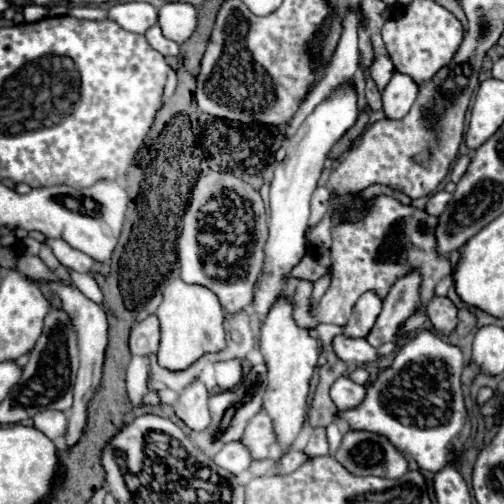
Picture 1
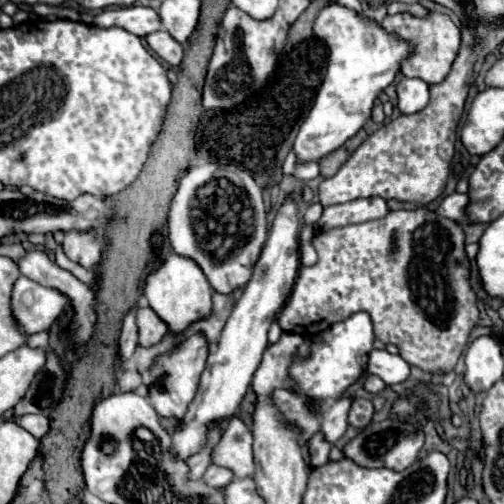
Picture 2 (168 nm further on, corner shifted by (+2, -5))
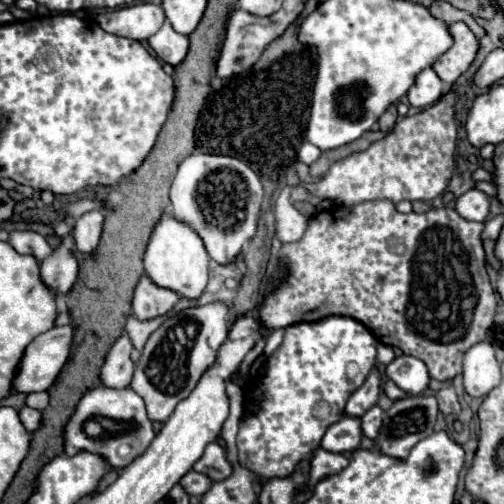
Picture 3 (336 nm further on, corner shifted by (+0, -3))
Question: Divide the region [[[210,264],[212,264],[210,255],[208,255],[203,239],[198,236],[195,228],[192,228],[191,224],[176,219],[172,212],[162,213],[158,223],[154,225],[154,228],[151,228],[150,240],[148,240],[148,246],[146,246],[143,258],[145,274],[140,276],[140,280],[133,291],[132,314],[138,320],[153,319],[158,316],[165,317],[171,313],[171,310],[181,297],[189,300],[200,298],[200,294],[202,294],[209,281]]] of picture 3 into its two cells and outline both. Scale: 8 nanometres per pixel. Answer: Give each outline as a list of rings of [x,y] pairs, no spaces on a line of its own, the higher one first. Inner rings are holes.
[[[172,212],[162,213],[158,223],[151,228],[150,240],[143,258],[145,274],[159,287],[172,289],[181,297],[192,300],[200,298],[206,288],[210,264],[210,255],[195,228],[176,219]]]
[[[146,274],[140,276],[131,302],[131,312],[138,320],[167,316],[181,298],[178,292],[159,287]]]

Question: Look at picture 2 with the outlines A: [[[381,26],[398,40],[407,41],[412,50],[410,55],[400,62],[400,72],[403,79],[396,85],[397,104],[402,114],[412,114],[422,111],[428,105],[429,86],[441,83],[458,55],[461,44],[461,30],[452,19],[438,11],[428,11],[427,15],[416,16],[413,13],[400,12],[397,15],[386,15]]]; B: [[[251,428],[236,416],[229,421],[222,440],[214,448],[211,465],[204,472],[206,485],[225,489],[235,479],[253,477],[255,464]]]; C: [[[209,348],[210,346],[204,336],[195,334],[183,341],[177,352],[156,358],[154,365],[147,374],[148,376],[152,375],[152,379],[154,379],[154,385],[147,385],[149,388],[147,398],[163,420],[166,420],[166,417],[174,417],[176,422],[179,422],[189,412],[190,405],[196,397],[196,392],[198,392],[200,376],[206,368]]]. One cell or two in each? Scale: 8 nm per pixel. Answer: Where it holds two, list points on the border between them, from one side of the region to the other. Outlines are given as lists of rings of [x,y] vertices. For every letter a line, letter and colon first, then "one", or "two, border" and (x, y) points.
A: two, border (404, 77), (421, 78), (428, 86)
B: two, border (211, 464), (226, 466), (236, 478)
C: one

